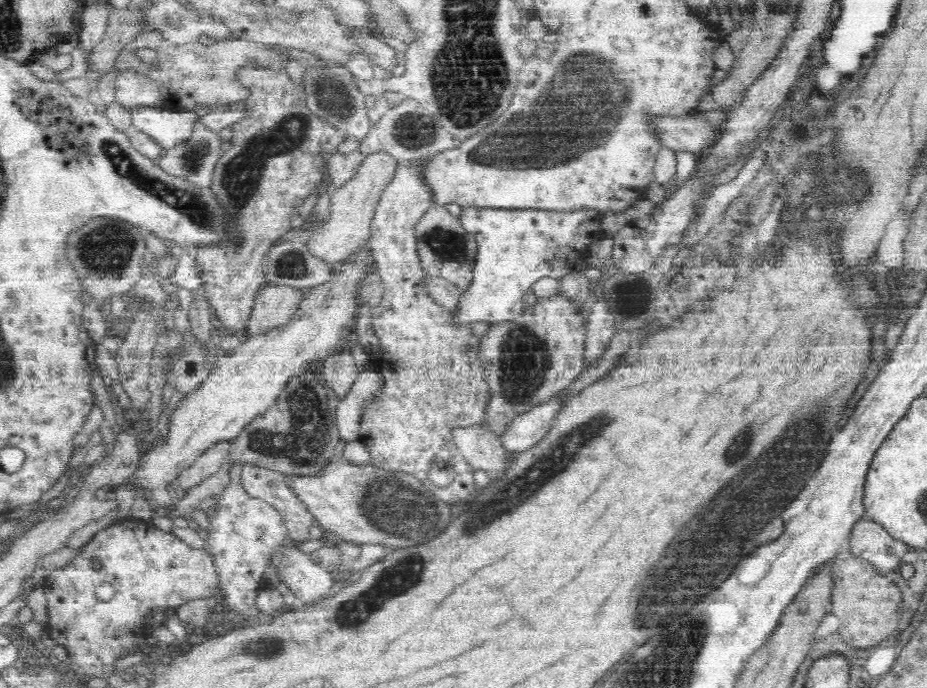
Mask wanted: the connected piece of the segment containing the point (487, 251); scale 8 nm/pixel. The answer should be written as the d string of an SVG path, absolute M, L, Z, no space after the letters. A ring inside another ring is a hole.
M592 208L578 210L538 210L525 209L522 214L516 214L518 210L509 209L462 209L460 221L463 228L470 232L478 242L478 254L476 256L473 271L472 284L465 289L464 296L460 300L462 310L454 313L454 317L462 323L474 321L486 321L494 325L513 321L520 316L525 309L522 305L524 294L531 290L531 284L539 278L555 278L561 280L568 274L574 274L580 269L588 253L588 246L596 240L606 238L603 228L603 214Z

